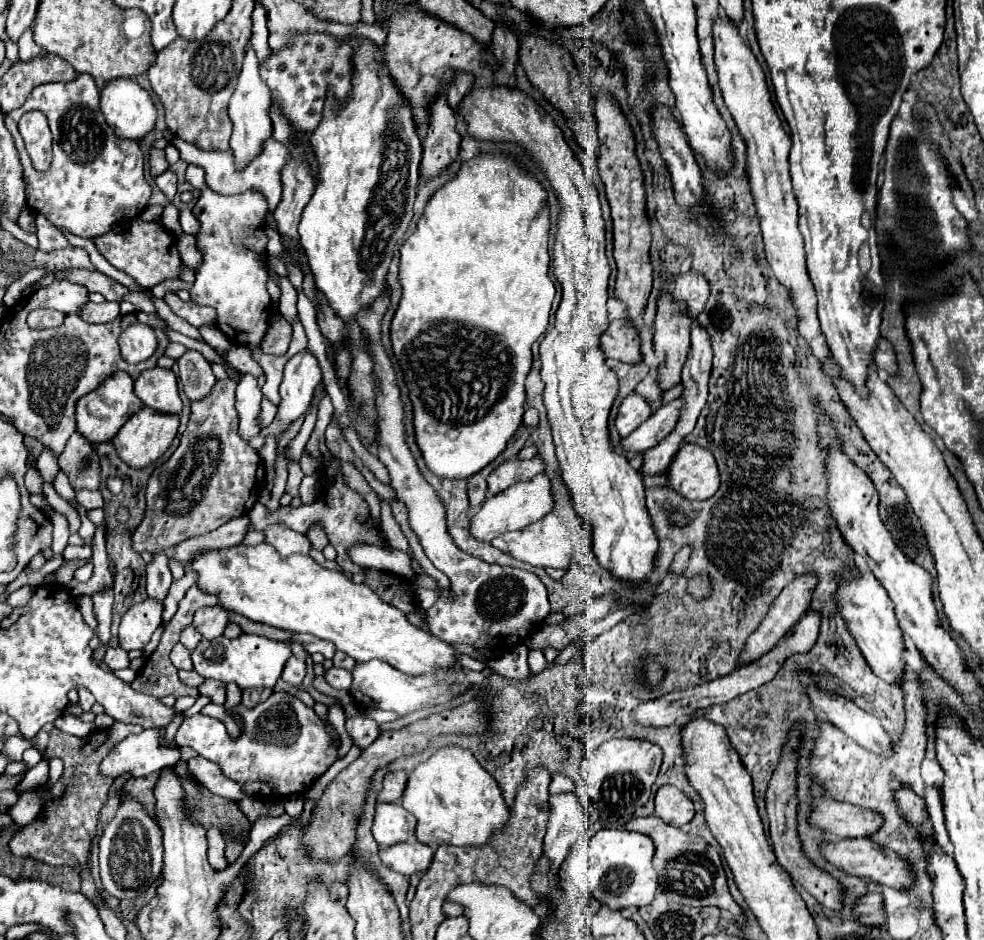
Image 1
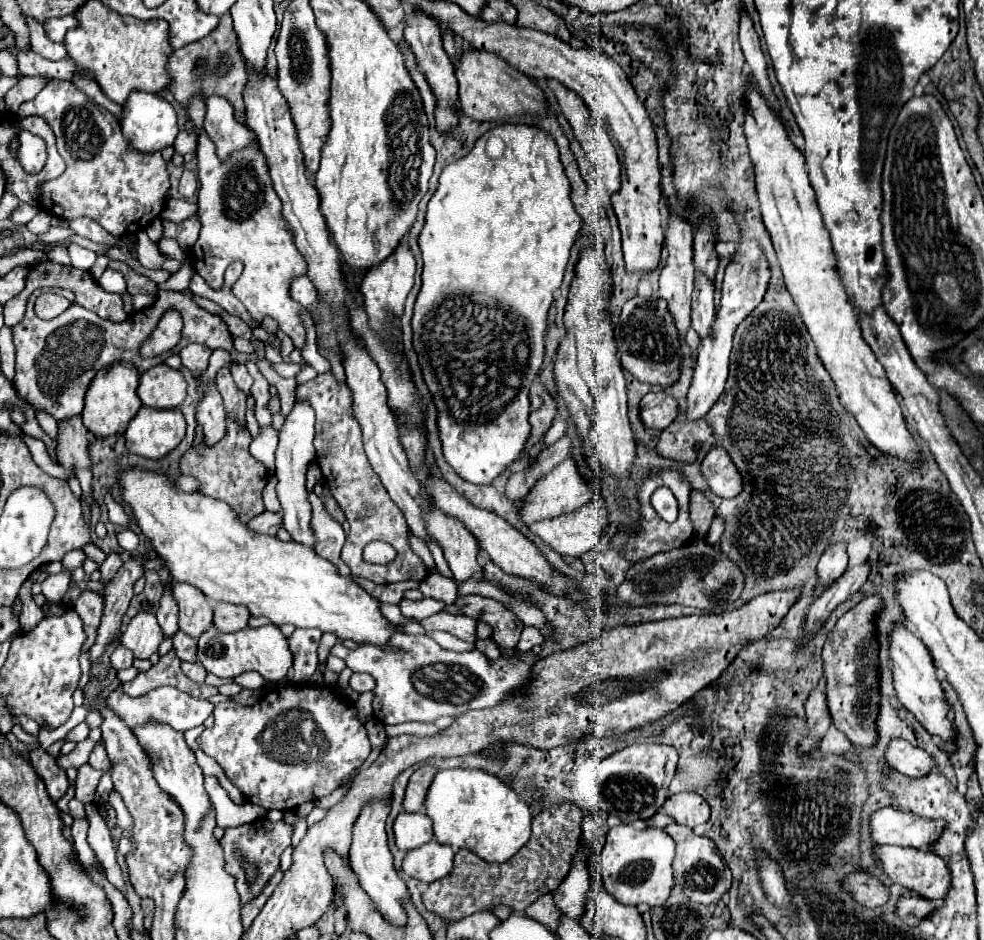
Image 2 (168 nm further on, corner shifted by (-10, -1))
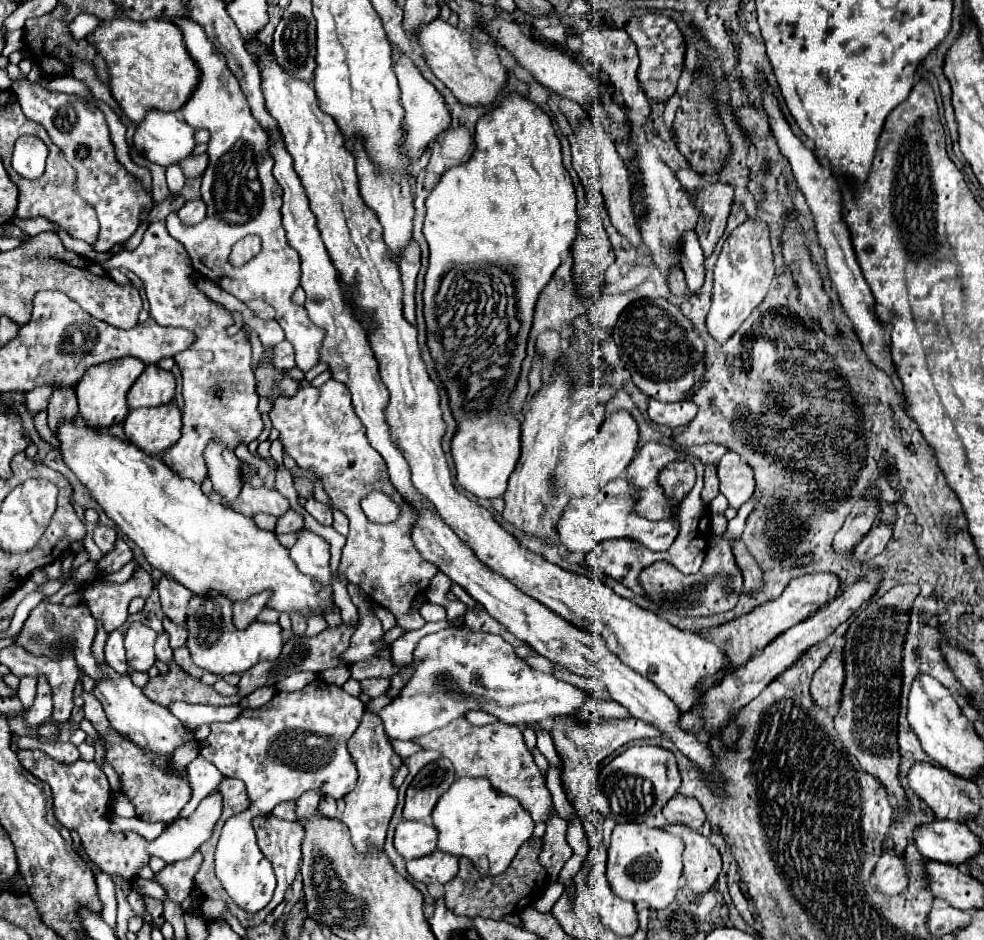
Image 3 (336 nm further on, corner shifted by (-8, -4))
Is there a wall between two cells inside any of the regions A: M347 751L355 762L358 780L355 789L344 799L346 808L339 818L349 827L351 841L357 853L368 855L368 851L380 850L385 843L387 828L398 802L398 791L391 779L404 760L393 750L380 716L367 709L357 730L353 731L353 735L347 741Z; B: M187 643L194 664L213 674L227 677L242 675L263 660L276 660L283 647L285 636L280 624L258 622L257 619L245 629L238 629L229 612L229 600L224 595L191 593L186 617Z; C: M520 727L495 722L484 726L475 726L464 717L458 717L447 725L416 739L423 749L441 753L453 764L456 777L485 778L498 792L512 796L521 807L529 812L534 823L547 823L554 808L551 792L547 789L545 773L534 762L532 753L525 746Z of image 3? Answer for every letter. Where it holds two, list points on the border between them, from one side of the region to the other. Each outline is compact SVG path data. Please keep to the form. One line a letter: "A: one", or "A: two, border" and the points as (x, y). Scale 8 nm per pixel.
A: one
B: one
C: one

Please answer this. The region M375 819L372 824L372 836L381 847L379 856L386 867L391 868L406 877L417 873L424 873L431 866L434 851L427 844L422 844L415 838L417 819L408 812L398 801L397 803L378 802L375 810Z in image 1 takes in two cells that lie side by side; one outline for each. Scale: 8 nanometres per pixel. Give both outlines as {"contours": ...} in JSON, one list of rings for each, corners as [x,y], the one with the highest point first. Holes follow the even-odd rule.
{"contours":[[[[398,801],[378,802],[372,824],[372,836],[379,847],[385,848],[414,840],[417,819]]],[[[414,838],[408,842],[381,848],[379,856],[386,867],[409,878],[411,875],[426,872],[432,864],[434,851]]]]}

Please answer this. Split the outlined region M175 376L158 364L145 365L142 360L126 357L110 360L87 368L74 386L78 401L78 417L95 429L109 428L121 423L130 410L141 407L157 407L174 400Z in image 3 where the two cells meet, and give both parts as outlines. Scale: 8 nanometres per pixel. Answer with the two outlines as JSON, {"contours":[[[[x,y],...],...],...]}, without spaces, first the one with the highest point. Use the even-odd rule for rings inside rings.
{"contours":[[[[126,357],[87,368],[74,386],[78,401],[78,417],[87,426],[95,429],[109,428],[113,424],[123,422],[129,413],[127,392],[145,371],[145,367],[142,360]]],[[[158,364],[146,365],[145,371],[127,392],[127,404],[130,410],[141,407],[157,407],[174,400],[175,376]]]]}

